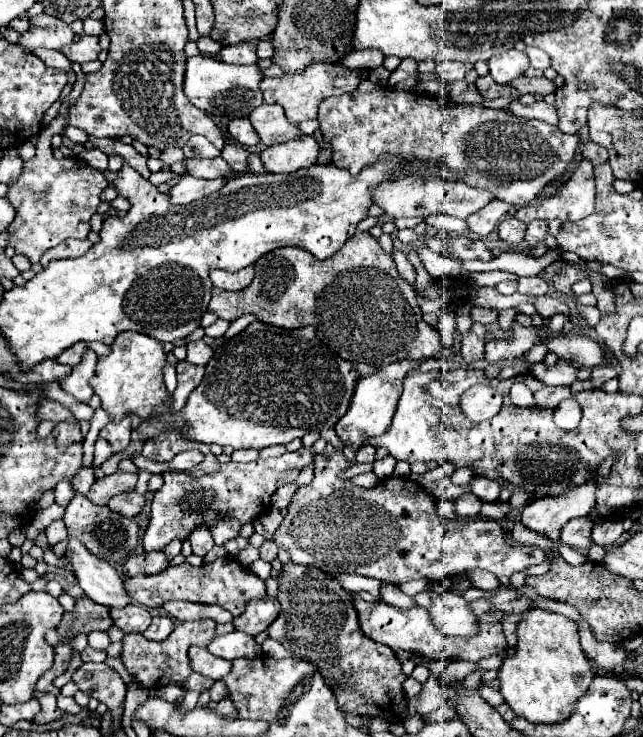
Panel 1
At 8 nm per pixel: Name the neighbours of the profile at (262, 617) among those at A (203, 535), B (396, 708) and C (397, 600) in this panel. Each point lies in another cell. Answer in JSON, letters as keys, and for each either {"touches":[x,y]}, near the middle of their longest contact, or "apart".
{"A":"apart","B":{"touches":[277,615]},"C":"apart"}

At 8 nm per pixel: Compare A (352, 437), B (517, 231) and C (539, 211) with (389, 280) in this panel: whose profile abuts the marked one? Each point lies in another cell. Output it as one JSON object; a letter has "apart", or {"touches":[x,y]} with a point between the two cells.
{"A":{"touches":[400,360]},"B":"apart","C":"apart"}

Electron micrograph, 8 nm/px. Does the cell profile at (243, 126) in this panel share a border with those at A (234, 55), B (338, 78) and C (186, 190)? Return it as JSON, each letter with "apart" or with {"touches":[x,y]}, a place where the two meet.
{"A":"apart","B":"apart","C":"apart"}

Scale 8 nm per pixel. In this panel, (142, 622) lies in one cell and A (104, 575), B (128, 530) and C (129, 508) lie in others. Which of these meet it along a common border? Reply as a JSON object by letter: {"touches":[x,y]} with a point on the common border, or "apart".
{"A":{"touches":[121,607]},"B":"apart","C":"apart"}

